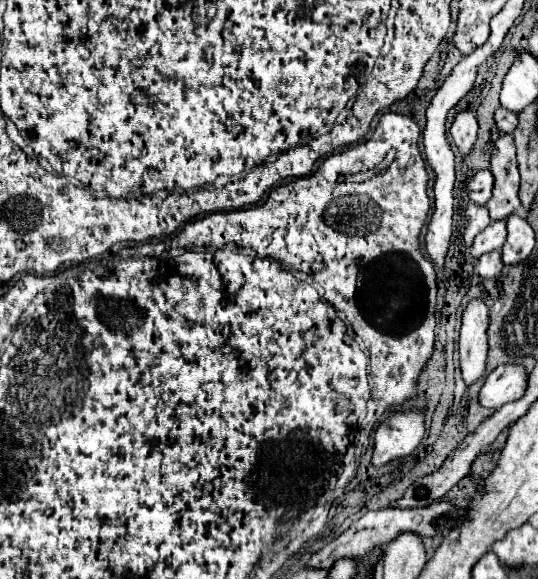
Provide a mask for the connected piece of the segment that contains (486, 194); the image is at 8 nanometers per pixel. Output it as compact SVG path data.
M476 170L474 176L468 180L466 194L472 202L484 206L492 196L492 186L494 186L492 172L490 170Z

